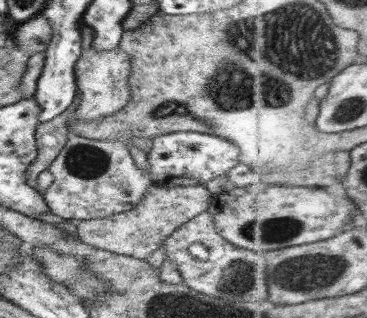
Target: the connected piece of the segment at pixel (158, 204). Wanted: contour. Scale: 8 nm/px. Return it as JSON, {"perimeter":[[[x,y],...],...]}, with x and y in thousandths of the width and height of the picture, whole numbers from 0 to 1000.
{"perimeter":[[[463,563],[433,585],[411,582],[392,619],[360,657],[311,676],[202,695],[218,758],[262,783],[381,818],[403,814],[477,720],[548,667],[575,660],[572,629],[586,626],[586,613],[556,582],[485,582]]]}

